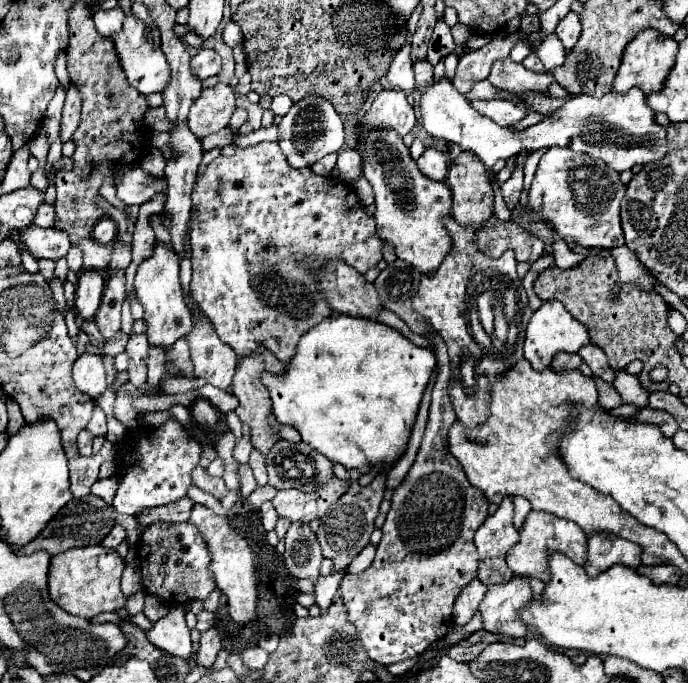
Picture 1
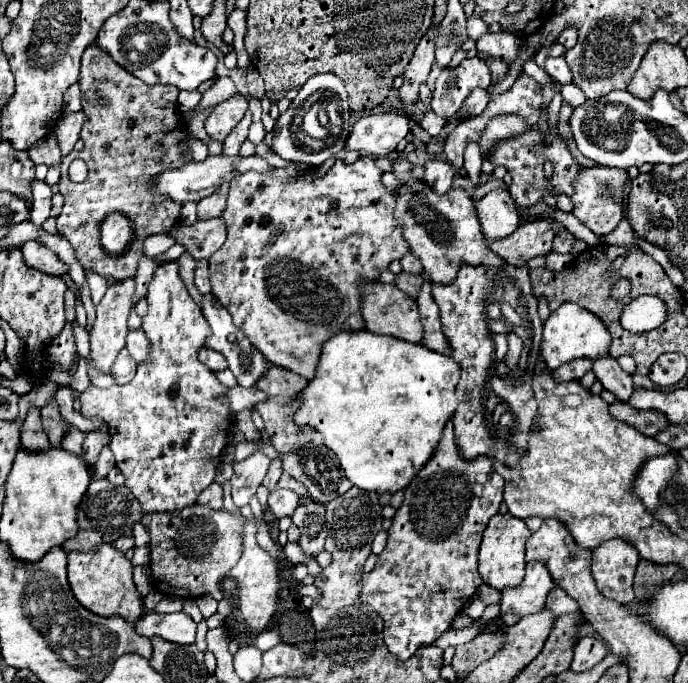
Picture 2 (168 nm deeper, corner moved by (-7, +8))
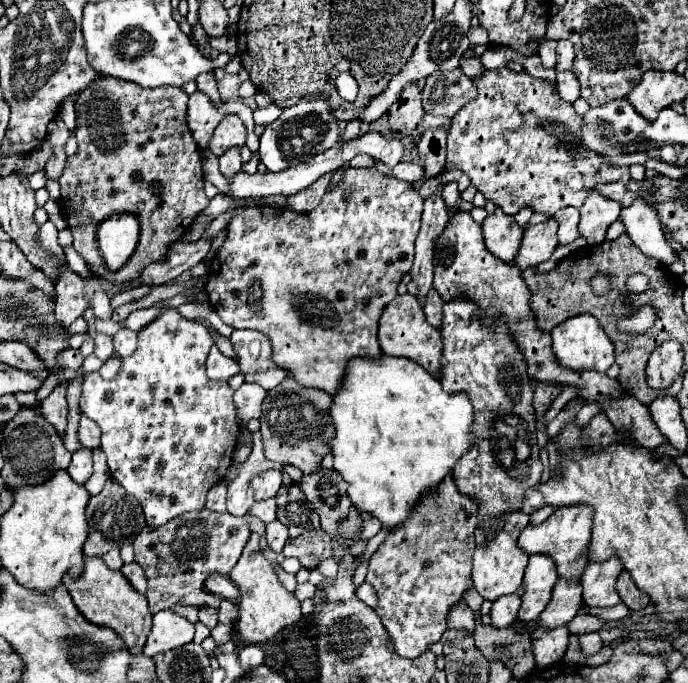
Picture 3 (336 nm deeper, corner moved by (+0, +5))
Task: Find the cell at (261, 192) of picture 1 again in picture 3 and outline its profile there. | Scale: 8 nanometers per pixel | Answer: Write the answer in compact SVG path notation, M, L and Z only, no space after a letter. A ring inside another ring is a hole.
M348 169L344 173L342 183L336 187L336 191L330 191L324 195L322 203L310 211L310 213L296 213L296 211L288 211L284 207L250 207L244 209L242 213L234 215L228 223L228 237L224 241L224 245L220 247L216 259L210 265L210 273L208 273L208 283L206 283L206 293L208 299L214 307L214 311L220 315L220 319L228 325L232 325L234 329L256 329L260 333L264 333L274 349L274 361L284 367L290 377L294 377L300 385L304 387L316 387L316 389L324 389L330 395L336 395L336 391L340 389L340 383L344 381L344 371L348 367L348 361L354 357L368 357L368 359L380 359L382 357L382 349L378 343L378 321L380 315L384 311L384 307L398 295L398 285L402 281L402 277L412 269L414 263L414 241L416 235L420 231L420 215L422 215L422 203L424 199L412 189L410 183L406 181L398 181L394 177L386 177L378 171L370 171L370 169ZM350 191L352 197L346 201L342 199L342 195ZM258 279L262 283L262 301L260 301L260 309L262 315L252 313L252 305L248 303L248 293L250 293L250 283Z

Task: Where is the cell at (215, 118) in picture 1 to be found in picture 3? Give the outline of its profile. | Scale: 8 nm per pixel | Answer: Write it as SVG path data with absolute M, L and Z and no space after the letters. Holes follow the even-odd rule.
M228 115L220 121L210 141L210 151L220 157L230 147L242 147L246 143L246 127L238 115Z

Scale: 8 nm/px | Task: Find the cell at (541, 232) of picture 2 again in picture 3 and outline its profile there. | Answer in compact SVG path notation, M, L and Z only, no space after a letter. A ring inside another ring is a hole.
M550 217L548 221L534 225L524 231L524 239L520 245L520 253L516 257L516 265L520 269L538 265L542 261L548 261L558 247L558 221Z

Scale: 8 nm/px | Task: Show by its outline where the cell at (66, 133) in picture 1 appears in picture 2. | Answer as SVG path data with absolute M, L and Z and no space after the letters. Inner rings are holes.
M71 112L71 114L63 114L57 122L55 134L59 140L59 148L63 152L63 156L67 156L73 150L73 144L79 140L79 130L83 124L83 112Z

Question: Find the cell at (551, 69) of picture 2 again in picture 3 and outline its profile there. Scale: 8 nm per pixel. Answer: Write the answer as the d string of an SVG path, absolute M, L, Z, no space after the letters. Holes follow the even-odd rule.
M570 71L558 73L556 75L556 85L558 85L560 99L564 99L566 103L574 103L576 99L580 99L580 83L576 81L574 73L570 73Z

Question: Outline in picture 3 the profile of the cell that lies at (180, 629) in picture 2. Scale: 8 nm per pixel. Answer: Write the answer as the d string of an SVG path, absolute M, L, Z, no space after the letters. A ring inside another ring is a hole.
M164 609L154 615L154 625L144 647L144 655L152 657L156 653L176 649L190 643L192 639L194 639L194 625L186 617L180 617L178 613Z

